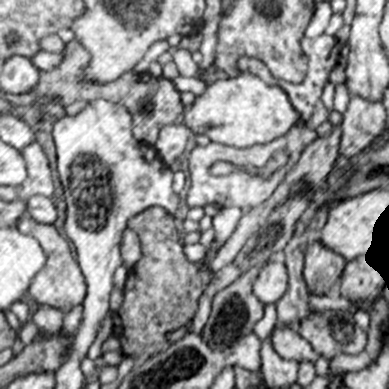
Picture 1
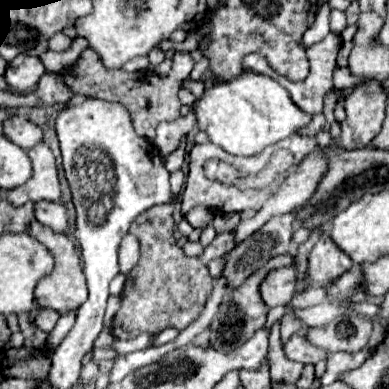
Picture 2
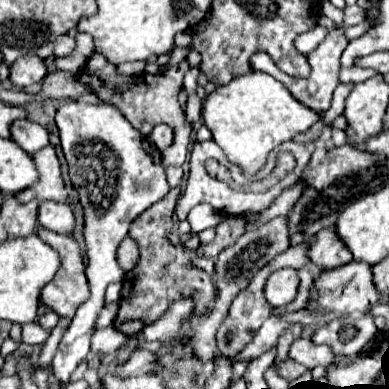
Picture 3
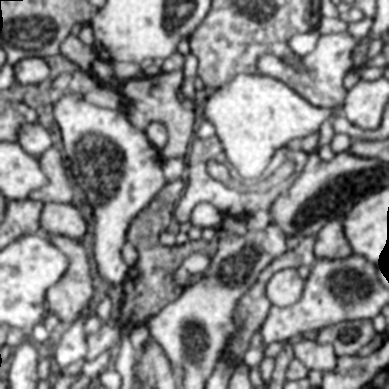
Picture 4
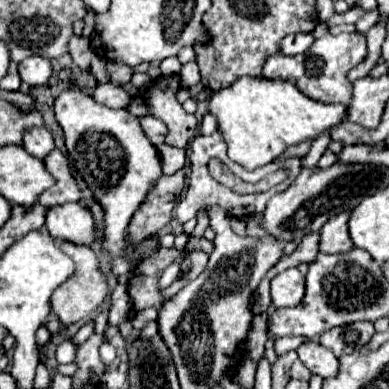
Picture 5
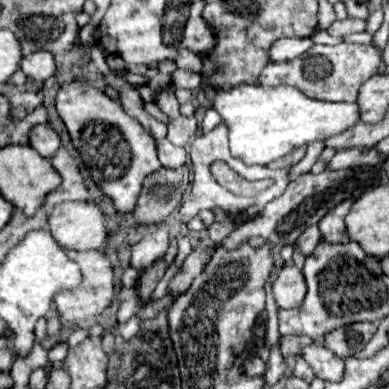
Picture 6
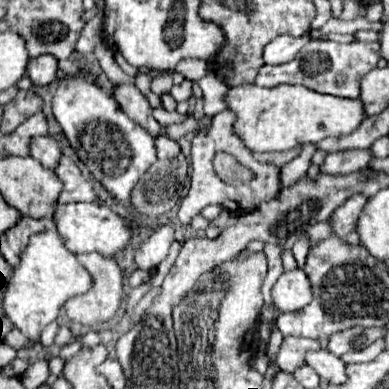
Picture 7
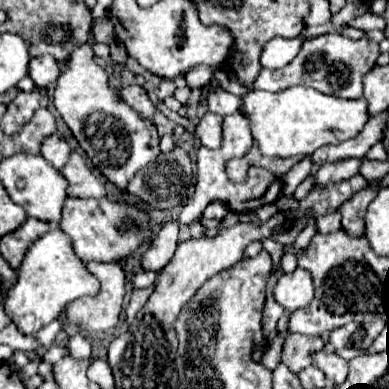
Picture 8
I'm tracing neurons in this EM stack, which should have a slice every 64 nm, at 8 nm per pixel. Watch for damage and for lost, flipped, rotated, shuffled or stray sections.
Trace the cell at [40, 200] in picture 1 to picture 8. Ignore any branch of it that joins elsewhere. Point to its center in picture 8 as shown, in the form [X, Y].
[100, 231]

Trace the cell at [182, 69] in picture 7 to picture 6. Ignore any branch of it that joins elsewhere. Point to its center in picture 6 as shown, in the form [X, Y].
[189, 60]

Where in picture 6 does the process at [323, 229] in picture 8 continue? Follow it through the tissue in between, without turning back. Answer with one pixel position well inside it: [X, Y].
[310, 238]

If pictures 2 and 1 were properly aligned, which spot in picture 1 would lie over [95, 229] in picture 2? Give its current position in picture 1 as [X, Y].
[92, 227]

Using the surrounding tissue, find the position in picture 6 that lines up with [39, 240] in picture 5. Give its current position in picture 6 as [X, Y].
[37, 240]

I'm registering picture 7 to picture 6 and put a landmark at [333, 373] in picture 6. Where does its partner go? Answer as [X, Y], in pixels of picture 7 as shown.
[333, 376]

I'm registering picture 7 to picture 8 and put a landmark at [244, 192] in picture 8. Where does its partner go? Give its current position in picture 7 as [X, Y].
[240, 189]

